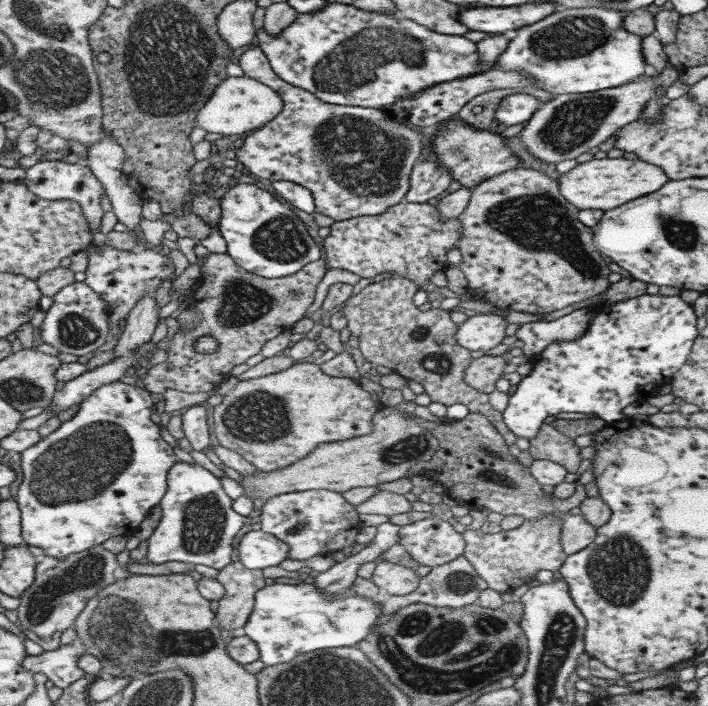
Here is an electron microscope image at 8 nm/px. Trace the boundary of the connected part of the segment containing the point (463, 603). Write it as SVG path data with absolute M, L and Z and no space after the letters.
M462 554L452 562L432 568L426 576L419 580L416 590L402 596L392 595L391 598L388 598L382 606L383 615L394 615L399 609L414 603L428 604L440 609L462 609L469 606L469 604L478 605L480 592L486 589L487 586L488 583L480 578L480 575Z

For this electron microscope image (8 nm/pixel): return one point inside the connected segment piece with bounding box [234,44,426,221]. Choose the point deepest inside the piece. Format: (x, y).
(356, 161)

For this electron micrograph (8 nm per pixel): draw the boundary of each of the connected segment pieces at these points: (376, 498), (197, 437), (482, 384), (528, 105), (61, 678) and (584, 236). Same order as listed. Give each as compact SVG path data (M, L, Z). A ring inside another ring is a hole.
M382 489L355 508L358 514L382 514L382 516L389 517L394 516L394 514L412 512L412 504L404 495Z
M203 404L182 411L182 429L193 450L202 451L210 445L206 418L208 410Z
M483 355L473 359L464 372L464 381L487 395L495 389L496 380L503 376L506 360L500 356Z
M512 93L500 99L493 122L497 128L507 128L522 124L530 118L541 106L540 99L528 93Z
M78 643L61 644L58 650L50 650L40 655L30 655L25 659L23 668L33 674L44 673L53 686L66 689L77 682L82 674L78 667L79 658L85 656L85 650Z
M518 168L508 170L503 174L487 178L485 182L473 188L473 194L470 198L468 207L464 210L458 219L462 223L462 238L458 240L456 249L459 250L462 256L461 270L468 281L468 290L476 299L490 302L496 308L504 311L517 310L518 312L528 312L528 314L548 314L549 312L556 312L562 310L570 304L588 300L596 294L602 294L608 285L608 274L610 274L609 265L606 264L602 254L597 250L594 244L594 237L591 227L586 226L578 220L579 208L566 201L566 198L560 193L559 182L554 180L545 173L536 170L528 170L528 168Z

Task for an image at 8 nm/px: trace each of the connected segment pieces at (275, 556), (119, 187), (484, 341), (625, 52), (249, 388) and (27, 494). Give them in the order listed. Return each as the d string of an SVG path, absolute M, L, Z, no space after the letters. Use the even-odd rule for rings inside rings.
M262 529L249 531L235 545L239 561L252 570L278 566L288 558L290 552L290 546L282 542L282 539Z
M102 129L99 140L89 146L88 155L84 159L85 166L90 168L90 171L96 176L97 180L103 185L105 194L110 199L112 211L116 214L117 219L122 224L127 226L127 232L136 234L142 218L142 200L138 194L127 185L125 175L123 174L123 165L125 164L125 149L119 144L110 132Z
M496 313L477 314L458 326L456 341L468 350L483 353L492 350L506 338L508 321Z
M584 7L556 10L544 20L518 28L510 34L506 50L498 56L492 69L504 71L522 71L534 81L534 86L540 87L555 96L563 94L582 94L622 86L626 82L638 80L650 71L642 54L642 37L624 29L622 20L626 12L606 7Z
M296 363L294 366L282 372L261 376L260 378L251 378L248 380L241 380L234 386L234 389L230 390L224 395L223 402L214 408L214 432L219 440L219 444L237 451L248 462L255 466L258 471L262 472L274 472L274 470L280 470L280 468L286 468L294 462L300 461L304 456L308 456L312 450L316 449L318 445L323 443L332 443L336 441L348 440L357 436L364 436L370 434L374 430L374 423L372 418L374 414L378 413L381 406L375 402L375 395L371 395L370 392L362 389L361 385L355 378L348 377L332 377L322 372L321 368L315 363Z
M110 382L104 384L94 390L88 398L80 404L80 410L68 421L61 422L58 429L42 437L40 442L36 442L34 446L21 452L21 467L22 467L22 483L16 492L16 502L18 503L21 512L21 535L24 541L29 546L38 546L44 550L47 556L54 558L66 558L70 554L82 552L82 550L90 550L94 546L100 546L112 536L131 536L140 528L140 523L151 513L151 510L160 504L162 496L168 490L168 470L178 462L178 456L174 453L174 449L162 439L160 435L159 424L154 423L150 416L155 411L154 398L150 395L150 391L141 386L126 384L124 382Z

